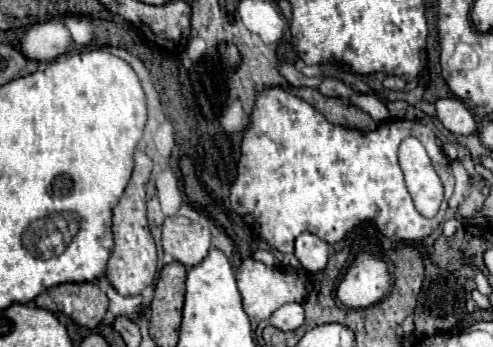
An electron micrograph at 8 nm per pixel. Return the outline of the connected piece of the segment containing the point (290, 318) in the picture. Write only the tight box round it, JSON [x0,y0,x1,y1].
[270,304,304,330]

